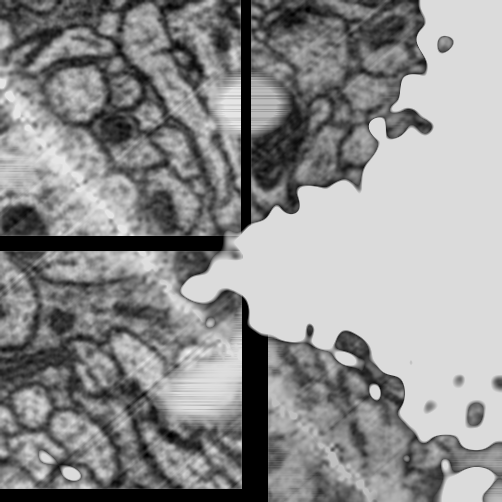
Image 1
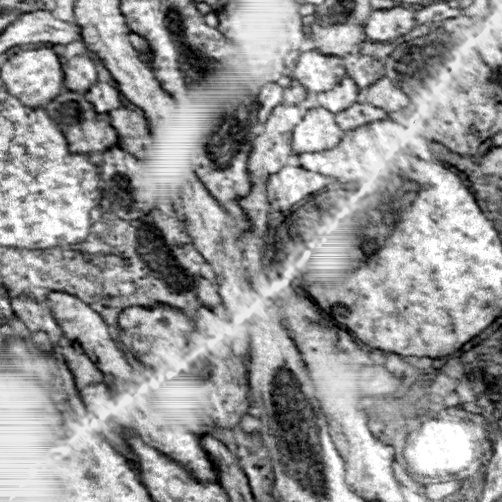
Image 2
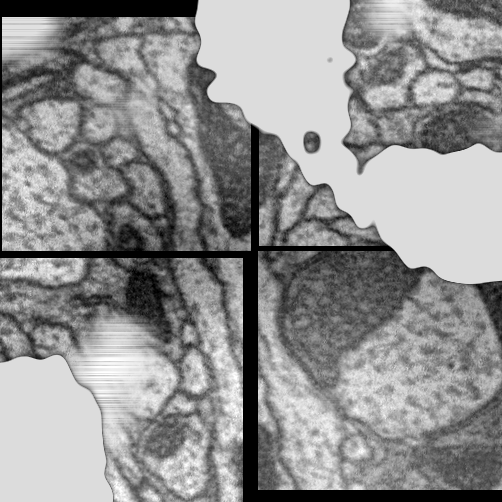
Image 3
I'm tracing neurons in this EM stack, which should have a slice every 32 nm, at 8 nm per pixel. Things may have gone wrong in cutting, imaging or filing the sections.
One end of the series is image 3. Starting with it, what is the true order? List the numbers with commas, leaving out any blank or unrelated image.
3, 2, 1

